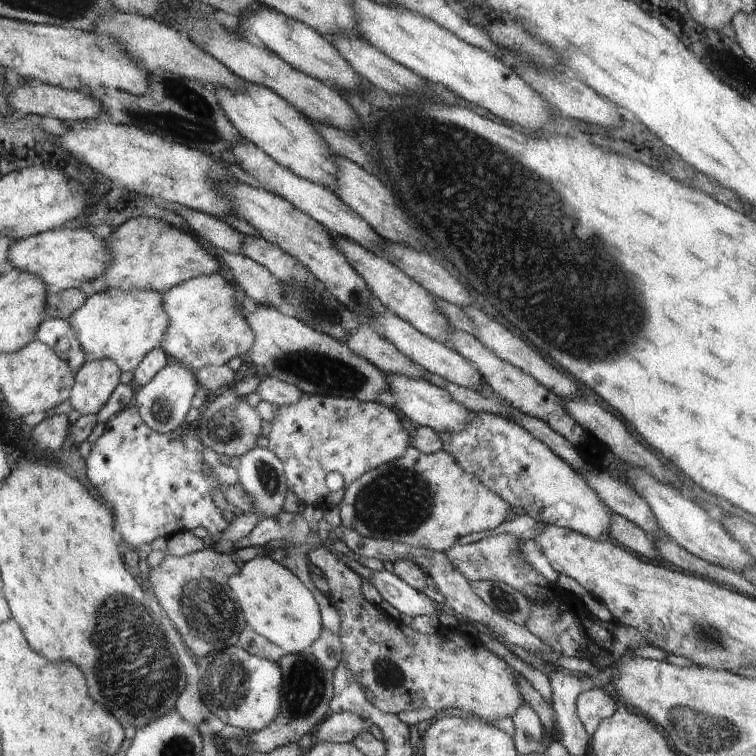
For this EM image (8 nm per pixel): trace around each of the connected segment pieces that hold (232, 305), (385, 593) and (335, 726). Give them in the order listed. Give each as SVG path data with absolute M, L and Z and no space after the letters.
M219 273L187 280L161 294L171 324L161 348L171 360L176 359L192 372L208 365L223 365L234 356L246 358L256 340L247 318L236 306L236 296L228 279Z
M374 571L370 578L382 598L408 616L440 615L442 611L425 593L410 588L398 575L382 571Z
M353 712L332 713L314 733L314 742L352 743L370 730L372 723Z

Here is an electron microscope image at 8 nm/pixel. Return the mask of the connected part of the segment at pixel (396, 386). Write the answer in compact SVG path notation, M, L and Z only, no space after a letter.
M400 374L385 375L388 375L391 380L391 390L389 391L393 395L393 398L390 399L391 405L396 406L400 412L403 412L410 420L416 422L416 424L420 424L420 426L423 427L430 427L436 432L441 432L441 435L459 433L469 426L471 422L471 412L465 406L456 402L446 389L441 389L436 385L432 385L432 383L424 379L408 379L407 377L402 377Z

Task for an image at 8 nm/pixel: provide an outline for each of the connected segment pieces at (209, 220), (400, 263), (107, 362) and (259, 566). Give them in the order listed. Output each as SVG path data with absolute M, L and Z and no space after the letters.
M176 206L180 216L186 220L192 230L200 235L200 238L210 242L220 251L232 254L241 254L245 235L225 223L222 219L210 216L209 214Z
M385 240L385 258L394 263L398 268L402 269L409 277L418 281L429 293L438 299L445 300L450 304L459 307L472 306L472 297L470 288L464 287L456 277L452 276L444 269L444 266L436 263L426 252L417 251L398 243L388 243Z
M111 358L91 359L80 370L73 388L72 406L82 415L99 414L120 384L120 368Z
M265 555L244 562L243 570L231 576L230 585L247 624L282 648L286 655L301 653L322 634L320 609L314 596L288 567L272 557Z

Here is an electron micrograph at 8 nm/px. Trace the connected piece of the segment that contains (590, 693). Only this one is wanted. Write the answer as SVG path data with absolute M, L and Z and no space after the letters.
M588 689L578 697L577 715L583 722L589 737L599 728L602 718L610 718L615 712L616 704L604 689Z

